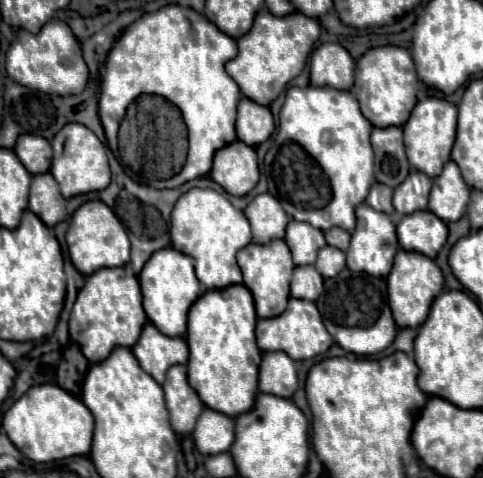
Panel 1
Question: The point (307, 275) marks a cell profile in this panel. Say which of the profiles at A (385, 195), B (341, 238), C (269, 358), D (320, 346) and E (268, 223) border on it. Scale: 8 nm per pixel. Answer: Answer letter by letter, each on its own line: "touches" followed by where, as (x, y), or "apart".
A: apart
B: apart
C: apart
D: touches (303, 299)
E: apart

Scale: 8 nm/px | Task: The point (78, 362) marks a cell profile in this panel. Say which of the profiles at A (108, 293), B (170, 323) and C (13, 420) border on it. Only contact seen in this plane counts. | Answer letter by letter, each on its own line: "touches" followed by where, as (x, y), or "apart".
A: touches (82, 352)
B: apart
C: touches (67, 391)

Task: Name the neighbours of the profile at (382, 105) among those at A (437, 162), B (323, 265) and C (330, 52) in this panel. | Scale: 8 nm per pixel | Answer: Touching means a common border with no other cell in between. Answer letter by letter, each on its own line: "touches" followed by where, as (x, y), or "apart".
A: touches (410, 112)
B: apart
C: touches (353, 74)

